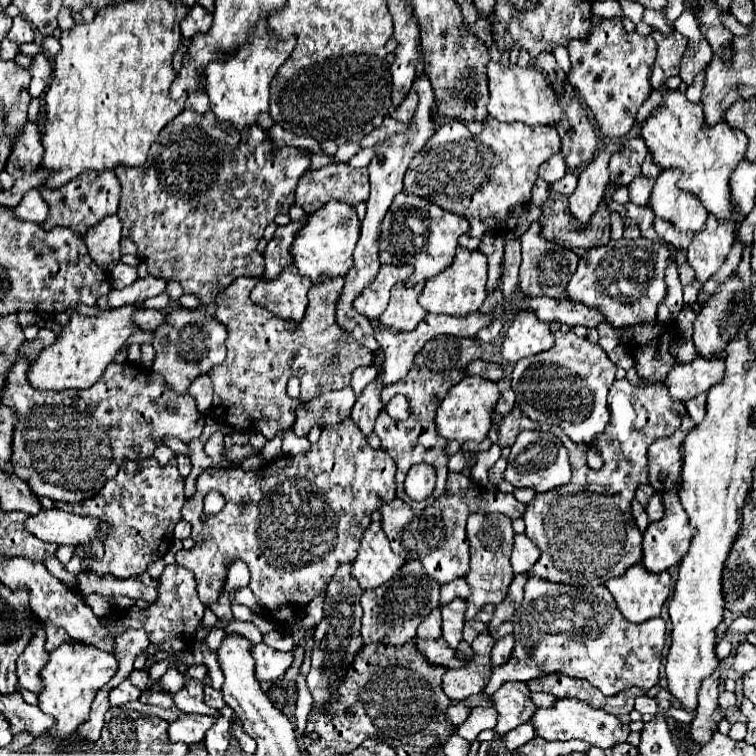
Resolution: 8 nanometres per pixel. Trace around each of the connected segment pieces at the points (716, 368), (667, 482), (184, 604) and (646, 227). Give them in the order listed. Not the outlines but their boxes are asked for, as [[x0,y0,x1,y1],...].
[[664,357,724,401],[648,429,686,491],[108,565,204,653],[626,203,658,239]]

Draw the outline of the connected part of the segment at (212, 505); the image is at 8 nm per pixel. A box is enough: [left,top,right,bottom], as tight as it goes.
[203,491,224,518]

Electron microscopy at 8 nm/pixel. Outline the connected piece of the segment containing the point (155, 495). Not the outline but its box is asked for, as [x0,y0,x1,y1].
[58,457,184,577]

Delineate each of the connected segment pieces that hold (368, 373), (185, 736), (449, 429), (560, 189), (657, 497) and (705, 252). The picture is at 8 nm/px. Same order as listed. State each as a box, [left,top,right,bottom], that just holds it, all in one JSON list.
[[352,365,376,397],[168,713,216,743],[436,375,500,443],[552,173,578,197],[646,493,664,521],[686,215,734,283]]

